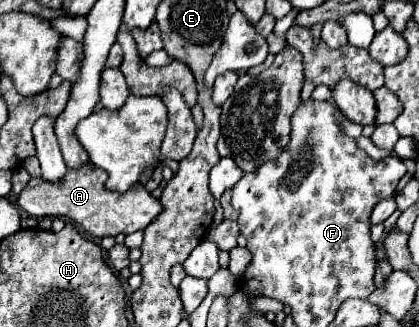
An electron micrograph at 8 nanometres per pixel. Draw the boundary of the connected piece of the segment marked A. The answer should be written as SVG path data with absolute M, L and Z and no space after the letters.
M93 165L85 167L85 171L67 171L61 183L49 183L41 177L33 177L29 185L17 195L17 205L31 217L67 217L75 221L85 233L95 237L115 237L119 233L129 235L143 231L163 211L159 199L155 199L141 183L125 193L105 189L105 175Z

